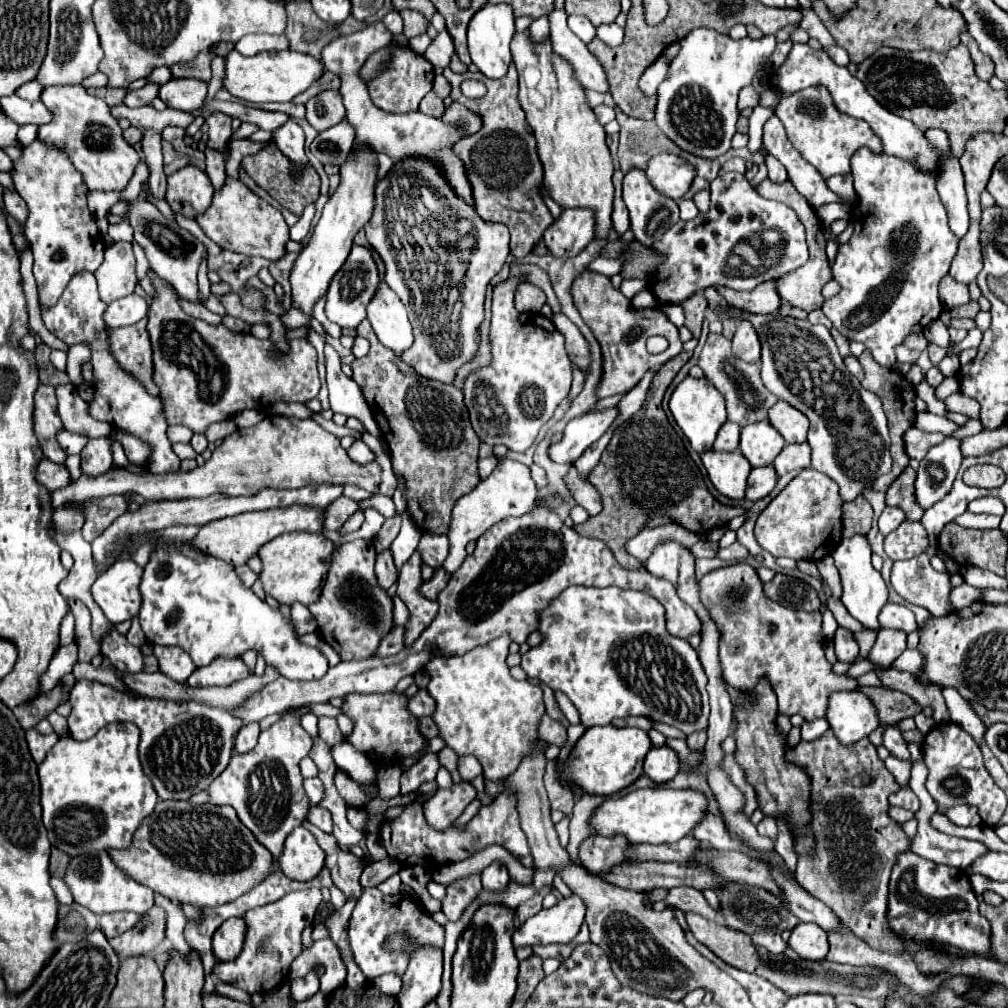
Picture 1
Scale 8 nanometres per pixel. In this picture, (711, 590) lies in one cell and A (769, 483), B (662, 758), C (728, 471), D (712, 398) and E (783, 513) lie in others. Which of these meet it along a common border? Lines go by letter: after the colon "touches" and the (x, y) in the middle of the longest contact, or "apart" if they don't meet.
A: apart
B: apart
C: apart
D: apart
E: apart

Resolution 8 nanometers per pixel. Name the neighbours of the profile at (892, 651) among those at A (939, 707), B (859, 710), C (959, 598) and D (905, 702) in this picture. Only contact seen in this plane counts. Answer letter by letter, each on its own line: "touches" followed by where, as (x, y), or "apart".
A: touches (883, 667)
B: apart
C: apart
D: apart

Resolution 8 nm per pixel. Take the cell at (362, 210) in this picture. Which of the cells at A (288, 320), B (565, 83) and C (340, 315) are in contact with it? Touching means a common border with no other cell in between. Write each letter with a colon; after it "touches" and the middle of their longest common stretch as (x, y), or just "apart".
A: touches (302, 312)
B: apart
C: touches (338, 270)

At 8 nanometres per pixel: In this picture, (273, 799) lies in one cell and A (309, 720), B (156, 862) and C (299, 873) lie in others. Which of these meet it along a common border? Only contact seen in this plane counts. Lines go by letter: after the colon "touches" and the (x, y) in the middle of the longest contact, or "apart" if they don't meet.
A: touches (304, 728)
B: touches (245, 826)
C: touches (285, 839)

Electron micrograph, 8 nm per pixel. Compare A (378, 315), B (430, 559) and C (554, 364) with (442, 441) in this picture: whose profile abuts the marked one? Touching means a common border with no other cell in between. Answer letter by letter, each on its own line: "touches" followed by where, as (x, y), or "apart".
A: touches (379, 339)
B: touches (434, 534)
C: touches (469, 417)

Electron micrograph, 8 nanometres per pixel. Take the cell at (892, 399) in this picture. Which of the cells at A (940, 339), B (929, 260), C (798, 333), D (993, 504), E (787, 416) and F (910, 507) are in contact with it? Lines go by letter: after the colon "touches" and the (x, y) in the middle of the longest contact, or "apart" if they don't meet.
A: apart
B: touches (877, 362)
C: touches (887, 427)
D: apart
E: apart
F: touches (895, 478)

